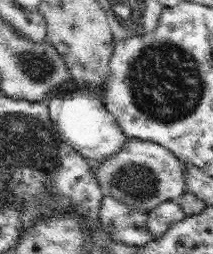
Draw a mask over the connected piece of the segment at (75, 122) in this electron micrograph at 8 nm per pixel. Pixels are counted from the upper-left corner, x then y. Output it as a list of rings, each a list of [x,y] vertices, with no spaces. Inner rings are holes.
[[[79,89],[73,92],[59,91],[47,100],[47,109],[61,138],[89,162],[105,160],[125,142],[126,136],[117,120],[105,108],[102,98],[93,92]]]

